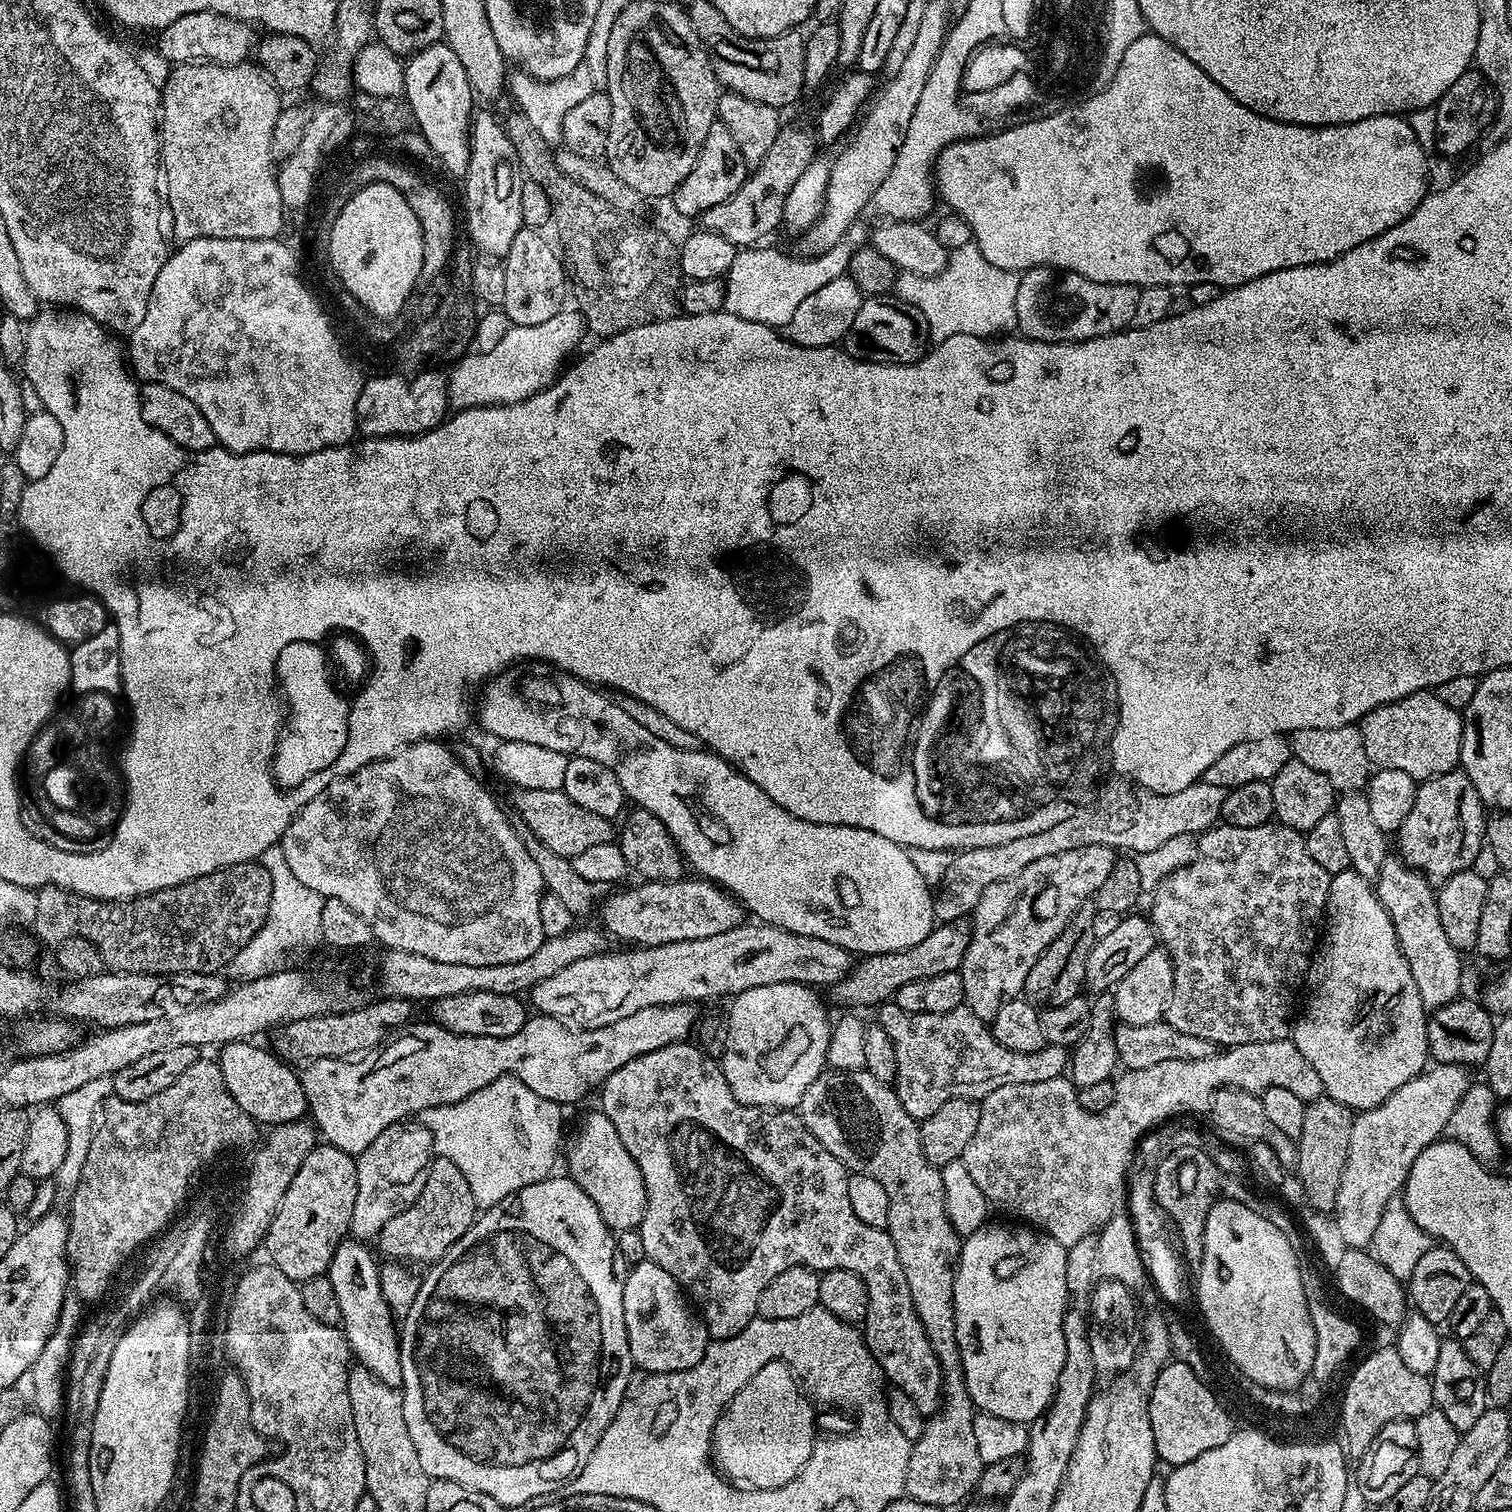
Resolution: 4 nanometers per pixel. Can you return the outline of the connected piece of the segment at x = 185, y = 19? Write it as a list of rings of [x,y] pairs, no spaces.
[[[195,12],[182,14],[178,22],[159,29],[160,52],[169,60],[169,65],[194,64],[242,64],[249,59],[250,50],[255,49],[258,36],[255,36],[253,25],[245,24],[217,12]]]

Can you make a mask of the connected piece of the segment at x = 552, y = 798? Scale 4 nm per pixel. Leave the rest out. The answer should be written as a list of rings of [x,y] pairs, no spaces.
[[[513,787],[511,791],[512,808],[520,815],[523,827],[532,832],[546,850],[554,850],[554,854],[571,858],[590,846],[610,844],[617,839],[617,829],[614,826],[612,829],[613,821],[609,817],[582,810],[582,806],[561,789]]]

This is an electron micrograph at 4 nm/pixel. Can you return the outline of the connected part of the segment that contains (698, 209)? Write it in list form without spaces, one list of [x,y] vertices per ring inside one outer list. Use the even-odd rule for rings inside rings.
[[[719,122],[710,126],[710,134],[706,134],[706,142],[698,154],[698,162],[694,162],[694,170],[682,178],[676,191],[670,197],[670,203],[684,216],[698,218],[710,206],[718,206],[718,202],[726,202],[733,196],[748,177],[749,165],[744,163],[744,156],[738,150],[738,142],[734,142],[730,130]]]

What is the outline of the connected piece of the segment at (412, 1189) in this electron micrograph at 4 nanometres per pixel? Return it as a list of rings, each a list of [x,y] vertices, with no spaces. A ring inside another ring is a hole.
[[[401,1122],[386,1126],[386,1130],[355,1157],[358,1194],[354,1198],[351,1235],[361,1242],[375,1241],[382,1228],[422,1194],[433,1159],[434,1138],[424,1124]]]

